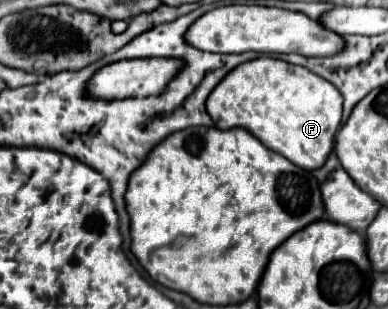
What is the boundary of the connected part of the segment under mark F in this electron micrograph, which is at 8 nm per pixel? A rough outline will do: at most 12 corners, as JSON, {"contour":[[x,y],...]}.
{"contour":[[274,58],[210,92],[220,130],[316,170],[334,148],[342,94]]}

